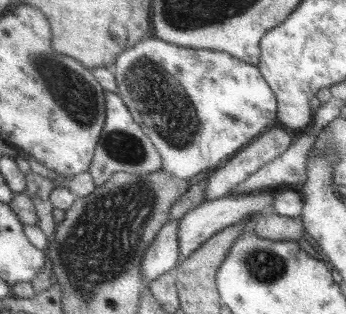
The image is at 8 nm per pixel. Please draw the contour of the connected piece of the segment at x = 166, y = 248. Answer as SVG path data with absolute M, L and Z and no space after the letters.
M169 220L146 250L141 262L141 273L146 282L168 273L181 261L180 235L178 234L180 224L179 220Z

